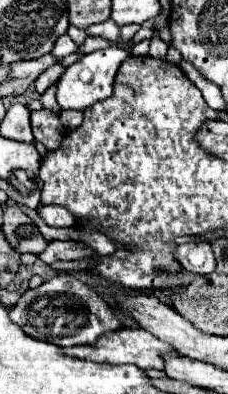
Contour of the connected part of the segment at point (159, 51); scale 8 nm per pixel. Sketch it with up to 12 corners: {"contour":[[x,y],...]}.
{"contour":[[158,36],[150,40],[150,56],[166,58],[168,46]]}

